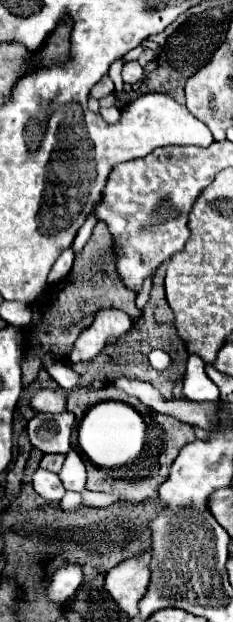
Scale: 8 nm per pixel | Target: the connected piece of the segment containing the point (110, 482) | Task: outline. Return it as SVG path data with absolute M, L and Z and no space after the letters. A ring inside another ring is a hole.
M155 412L152 415L153 420L158 425L158 431L152 429L152 441L148 441L144 445L144 451L140 453L140 457L136 461L132 461L132 463L128 463L124 467L116 467L116 469L98 467L98 465L92 465L90 461L86 461L86 469L88 469L86 489L114 493L124 501L142 501L146 497L156 497L158 495L158 487L168 477L170 467L172 467L180 447L184 447L186 443L190 443L194 439L194 431L192 431L190 425L180 423L178 419L172 419L170 416Z

